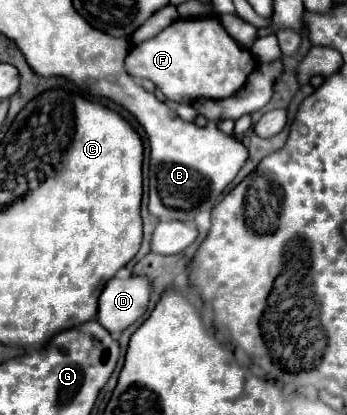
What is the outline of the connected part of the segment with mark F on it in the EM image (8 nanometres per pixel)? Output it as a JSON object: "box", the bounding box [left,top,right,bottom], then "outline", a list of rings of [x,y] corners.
{"box":[125,16,255,102],"outline":[[[205,16],[205,18],[189,18],[189,20],[175,20],[165,30],[161,30],[157,36],[139,42],[125,58],[125,68],[129,76],[135,80],[151,80],[157,90],[169,100],[169,102],[183,102],[183,100],[223,100],[233,96],[247,80],[247,76],[255,70],[255,58],[251,52],[243,46],[239,46],[219,24],[217,16]]]}

